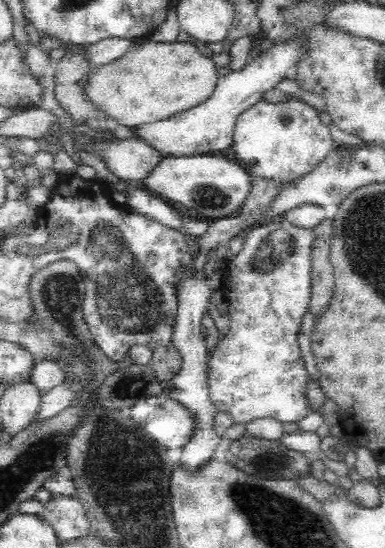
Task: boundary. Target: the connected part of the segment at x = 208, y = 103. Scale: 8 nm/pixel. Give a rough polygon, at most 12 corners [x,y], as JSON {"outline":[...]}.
{"outline":[[301,30],[240,70],[209,99],[131,128],[169,156],[231,147],[237,117],[309,53]]}

